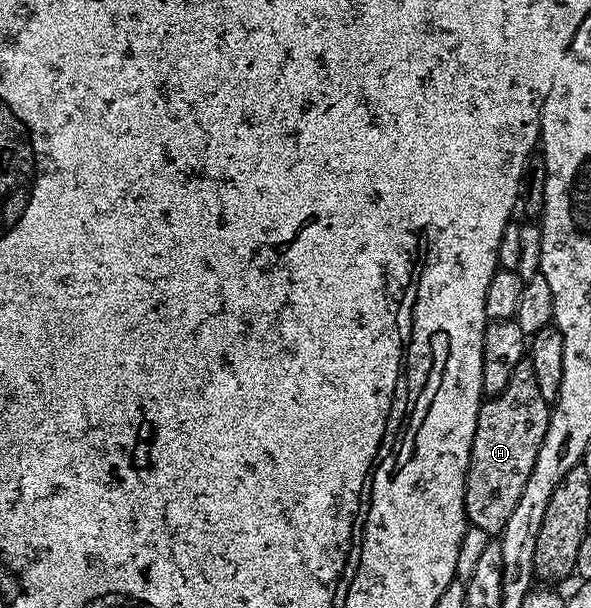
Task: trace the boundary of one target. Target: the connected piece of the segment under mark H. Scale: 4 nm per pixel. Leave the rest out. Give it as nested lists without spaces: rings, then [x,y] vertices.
[[[528,358],[521,360],[511,378],[495,396],[482,399],[479,418],[475,422],[475,438],[471,442],[471,458],[465,479],[465,518],[472,527],[490,534],[500,534],[507,518],[515,511],[515,502],[523,495],[523,486],[535,470],[535,458],[539,458],[539,446],[547,434],[550,401],[539,394],[539,382],[535,382],[535,370]]]

